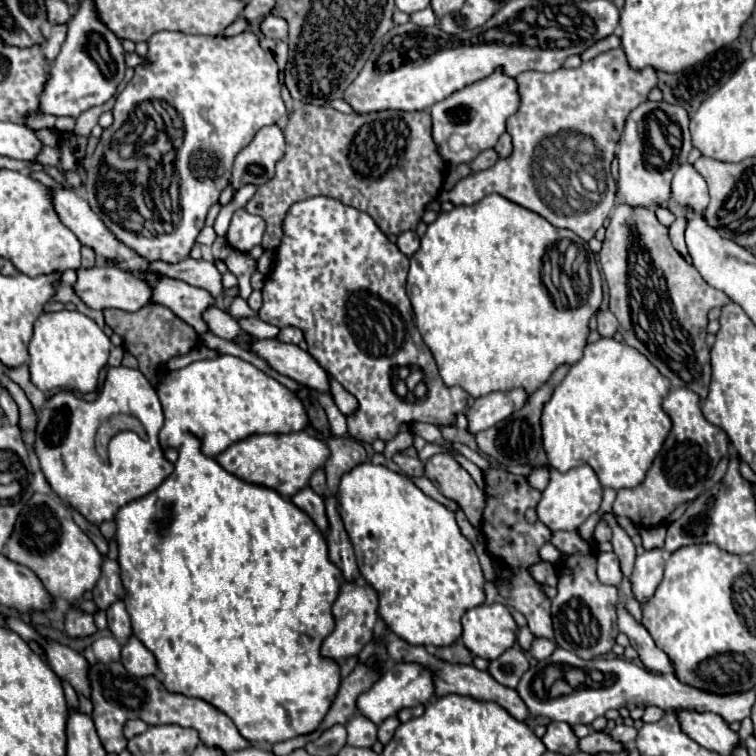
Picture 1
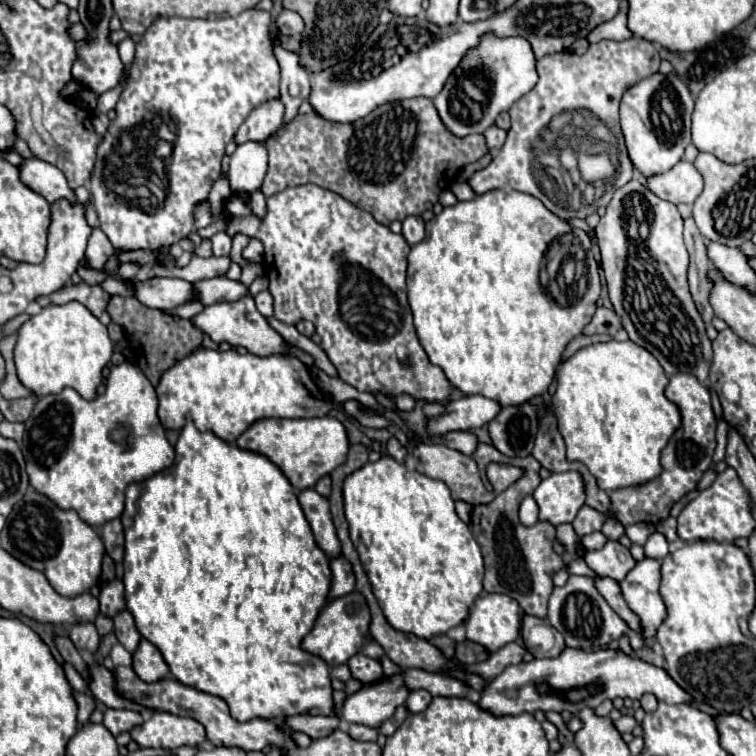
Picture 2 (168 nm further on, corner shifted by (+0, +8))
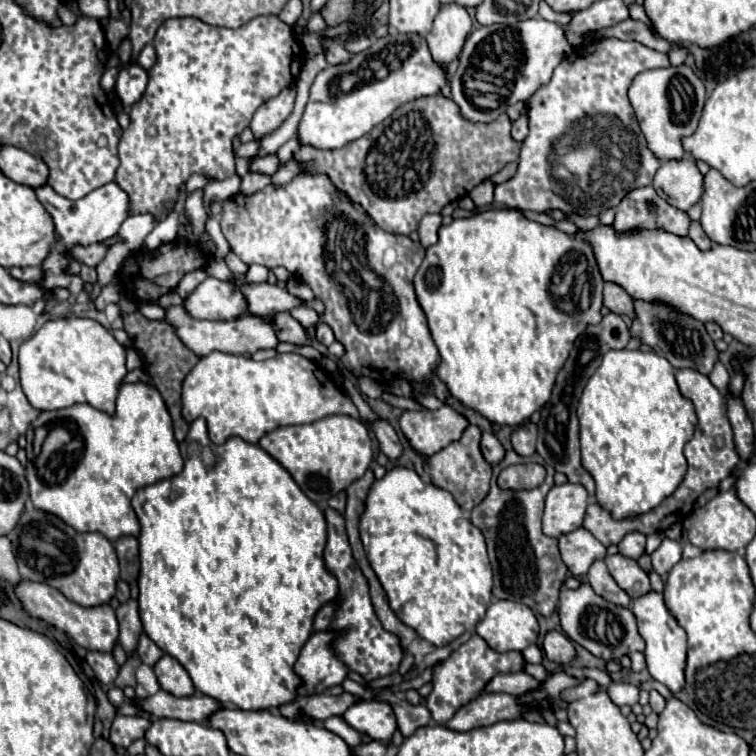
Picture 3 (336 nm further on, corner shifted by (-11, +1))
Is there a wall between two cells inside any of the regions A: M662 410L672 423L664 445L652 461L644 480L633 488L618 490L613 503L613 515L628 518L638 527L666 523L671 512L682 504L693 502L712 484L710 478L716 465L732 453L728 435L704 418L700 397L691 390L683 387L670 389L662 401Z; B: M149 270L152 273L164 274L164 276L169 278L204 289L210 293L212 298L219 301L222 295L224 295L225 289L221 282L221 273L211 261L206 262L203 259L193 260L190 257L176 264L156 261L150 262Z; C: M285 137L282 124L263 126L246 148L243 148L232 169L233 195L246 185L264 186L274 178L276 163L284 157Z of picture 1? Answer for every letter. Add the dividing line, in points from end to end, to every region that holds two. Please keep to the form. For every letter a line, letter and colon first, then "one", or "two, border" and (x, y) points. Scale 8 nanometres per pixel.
A: one
B: one
C: one

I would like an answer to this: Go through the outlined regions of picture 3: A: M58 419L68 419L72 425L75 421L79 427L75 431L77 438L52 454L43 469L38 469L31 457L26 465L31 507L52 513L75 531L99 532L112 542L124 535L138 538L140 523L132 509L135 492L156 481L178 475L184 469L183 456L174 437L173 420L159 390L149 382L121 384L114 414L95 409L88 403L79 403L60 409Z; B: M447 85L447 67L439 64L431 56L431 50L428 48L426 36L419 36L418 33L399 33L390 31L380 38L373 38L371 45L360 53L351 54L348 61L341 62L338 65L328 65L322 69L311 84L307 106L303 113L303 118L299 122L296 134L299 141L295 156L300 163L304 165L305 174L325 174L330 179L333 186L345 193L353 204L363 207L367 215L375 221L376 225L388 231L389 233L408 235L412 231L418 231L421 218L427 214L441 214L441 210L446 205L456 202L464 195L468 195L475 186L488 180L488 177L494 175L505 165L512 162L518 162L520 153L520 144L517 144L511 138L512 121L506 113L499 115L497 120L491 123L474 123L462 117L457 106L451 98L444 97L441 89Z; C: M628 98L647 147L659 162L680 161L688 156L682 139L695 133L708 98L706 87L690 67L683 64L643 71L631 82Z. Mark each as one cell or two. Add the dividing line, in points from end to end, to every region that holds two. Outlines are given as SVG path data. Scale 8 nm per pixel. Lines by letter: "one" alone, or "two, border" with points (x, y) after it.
A: one
B: two, border (440, 94), (422, 96), (401, 104), (369, 132), (340, 147), (299, 145)
C: one

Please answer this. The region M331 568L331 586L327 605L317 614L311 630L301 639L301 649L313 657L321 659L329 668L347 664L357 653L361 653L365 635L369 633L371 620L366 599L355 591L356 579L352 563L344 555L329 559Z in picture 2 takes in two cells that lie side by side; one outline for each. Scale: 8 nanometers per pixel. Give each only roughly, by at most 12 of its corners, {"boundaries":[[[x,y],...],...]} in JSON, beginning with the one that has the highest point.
{"boundaries":[[[344,555],[329,559],[331,586],[328,599],[355,591],[352,563]],[[358,591],[327,601],[301,649],[329,668],[361,653],[370,620]]]}

